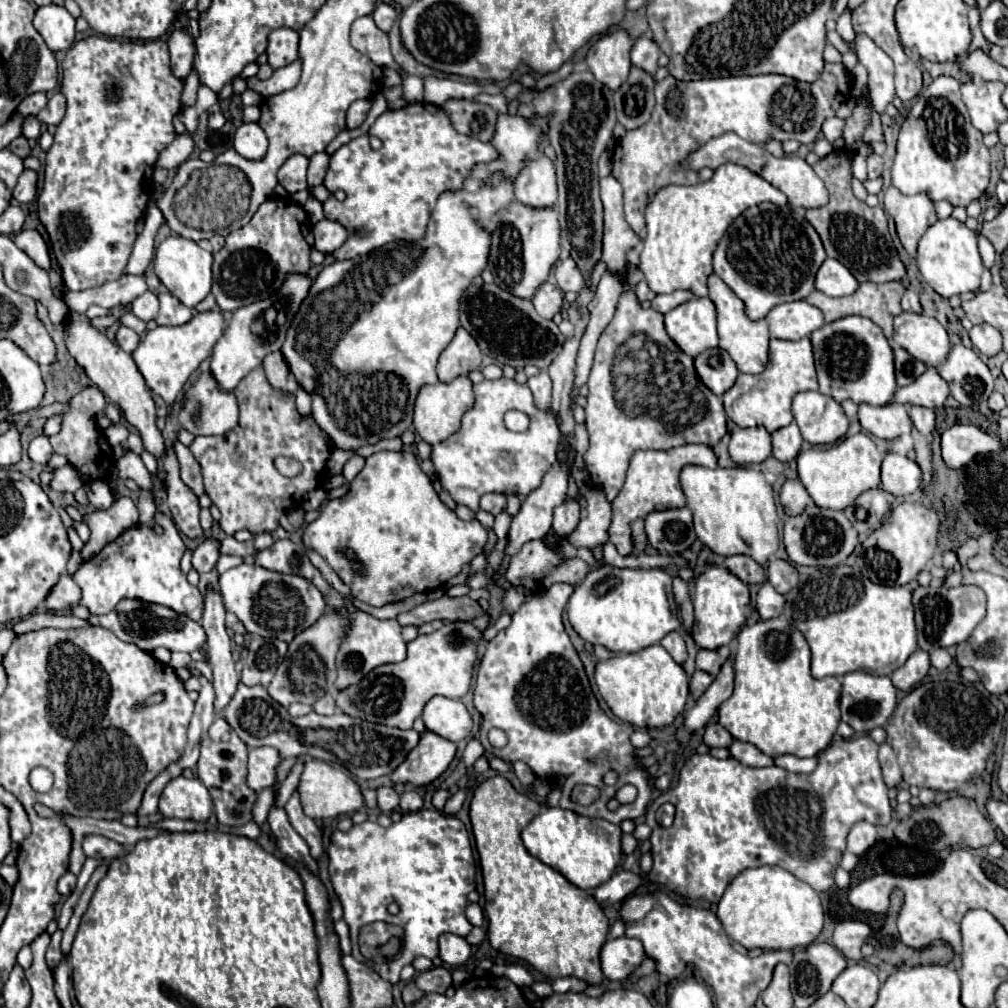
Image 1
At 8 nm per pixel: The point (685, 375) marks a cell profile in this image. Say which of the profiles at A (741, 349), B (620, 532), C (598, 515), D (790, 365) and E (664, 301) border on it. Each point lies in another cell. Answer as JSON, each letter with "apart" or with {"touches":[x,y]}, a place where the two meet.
{"A":"apart","B":{"touches":[655,449]},"C":{"touches":[603,491]},"D":{"touches":[723,408]},"E":{"touches":[657,310]}}

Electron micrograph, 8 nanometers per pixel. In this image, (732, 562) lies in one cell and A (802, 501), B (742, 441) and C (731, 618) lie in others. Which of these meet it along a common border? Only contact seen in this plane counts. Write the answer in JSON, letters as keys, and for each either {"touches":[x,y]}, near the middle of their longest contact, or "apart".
{"A":"apart","B":"apart","C":{"touches":[736,576]}}

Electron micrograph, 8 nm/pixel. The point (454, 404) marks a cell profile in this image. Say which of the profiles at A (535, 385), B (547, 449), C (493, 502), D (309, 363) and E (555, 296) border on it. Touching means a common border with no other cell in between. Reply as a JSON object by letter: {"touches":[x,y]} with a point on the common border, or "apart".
{"A":"apart","B":{"touches":[461,418]},"C":"apart","D":{"touches":[415,400]},"E":"apart"}

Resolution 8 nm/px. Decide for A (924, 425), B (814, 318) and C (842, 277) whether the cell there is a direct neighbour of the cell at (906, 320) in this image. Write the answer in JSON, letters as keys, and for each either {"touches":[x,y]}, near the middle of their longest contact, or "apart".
{"A":"apart","B":"apart","C":"apart"}

